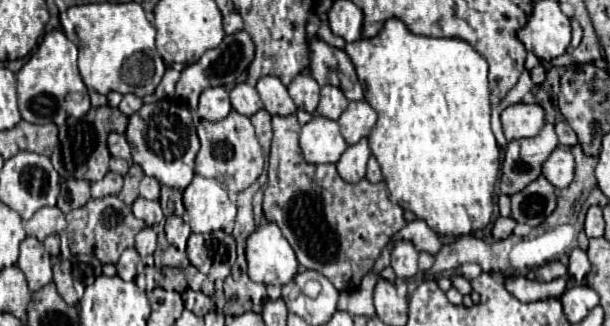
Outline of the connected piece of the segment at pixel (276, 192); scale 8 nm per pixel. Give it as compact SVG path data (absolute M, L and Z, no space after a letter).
M296 114L272 116L272 126L274 126L274 138L272 138L270 162L268 162L268 184L264 190L266 218L278 224L278 228L294 248L296 258L302 266L324 274L340 292L358 286L364 274L368 274L368 270L374 266L376 258L380 256L382 248L388 244L390 236L396 234L402 226L406 226L402 208L390 202L386 182L372 184L368 180L362 180L358 184L348 184L342 178L338 178L334 164L308 164L302 158L298 146L300 124L296 120Z

